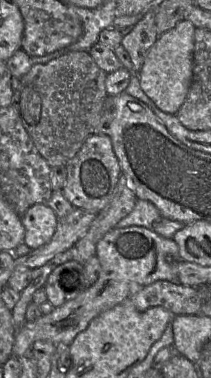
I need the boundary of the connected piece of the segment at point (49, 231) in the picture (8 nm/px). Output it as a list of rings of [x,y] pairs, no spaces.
[[[34,204],[21,217],[25,229],[24,244],[31,250],[38,249],[47,244],[55,233],[58,217],[46,204]]]

